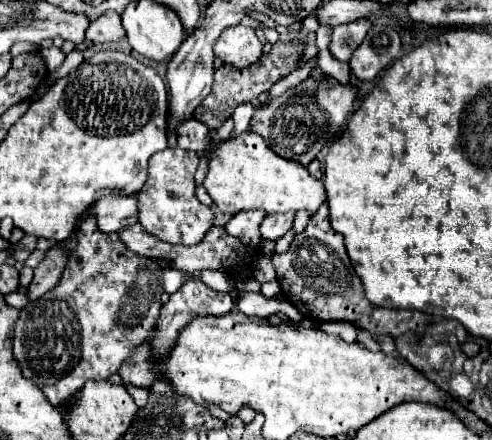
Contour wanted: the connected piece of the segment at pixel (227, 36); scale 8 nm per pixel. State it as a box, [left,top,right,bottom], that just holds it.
[214,26,262,68]

